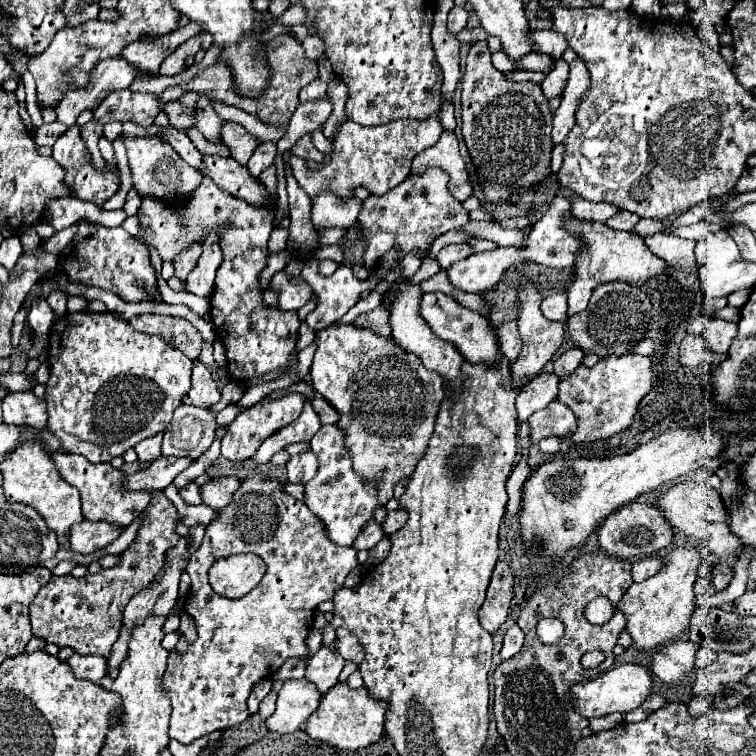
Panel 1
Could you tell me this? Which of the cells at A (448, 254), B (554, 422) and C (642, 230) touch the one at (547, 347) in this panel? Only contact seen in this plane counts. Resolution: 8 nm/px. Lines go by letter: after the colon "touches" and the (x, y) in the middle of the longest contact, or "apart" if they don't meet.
A: apart
B: apart
C: apart

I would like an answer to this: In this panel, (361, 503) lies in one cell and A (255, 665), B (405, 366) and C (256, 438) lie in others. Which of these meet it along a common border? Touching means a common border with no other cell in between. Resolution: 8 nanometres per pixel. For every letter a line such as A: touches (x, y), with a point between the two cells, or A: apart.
A: touches (324, 526)
B: touches (353, 467)
C: apart

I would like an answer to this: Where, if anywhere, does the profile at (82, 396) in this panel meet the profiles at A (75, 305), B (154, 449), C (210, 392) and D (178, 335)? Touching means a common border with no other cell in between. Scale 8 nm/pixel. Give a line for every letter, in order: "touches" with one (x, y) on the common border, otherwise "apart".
A: touches (76, 312)
B: touches (146, 438)
C: touches (190, 383)
D: touches (164, 341)

